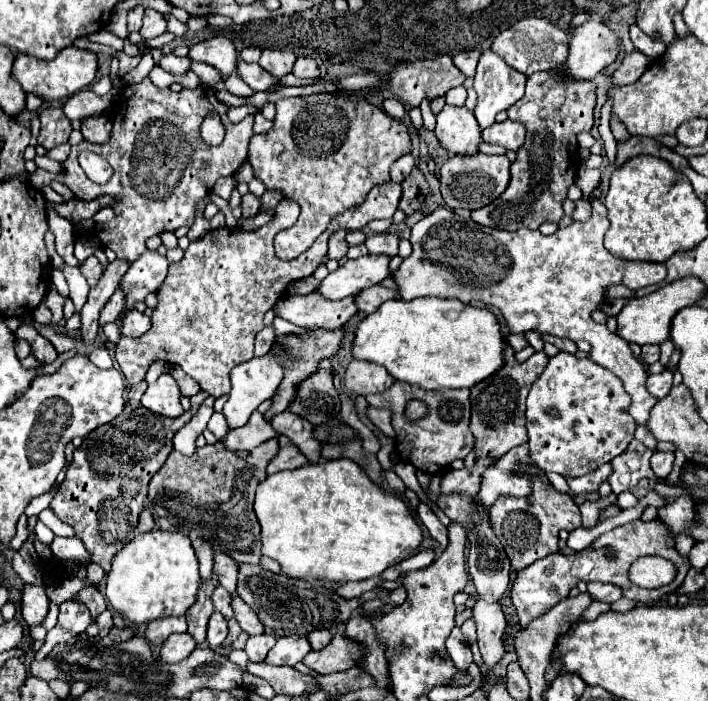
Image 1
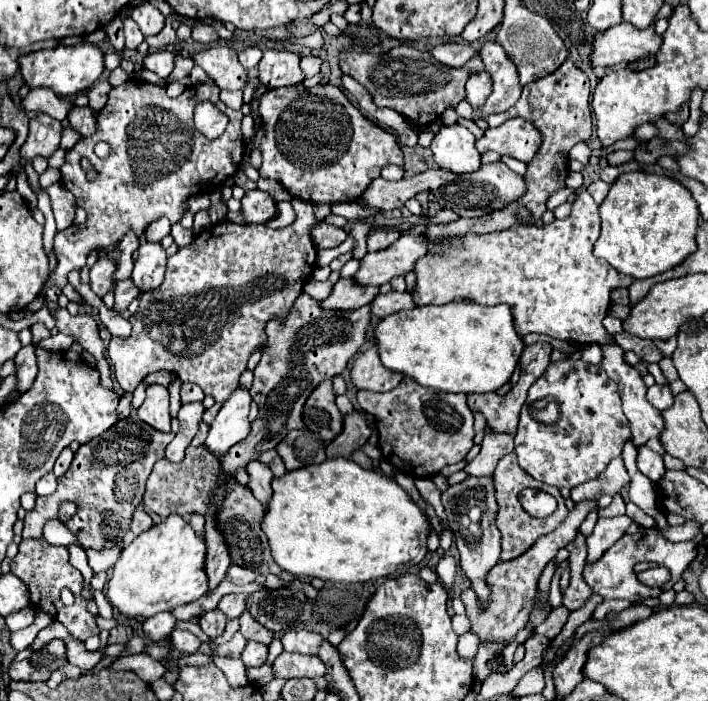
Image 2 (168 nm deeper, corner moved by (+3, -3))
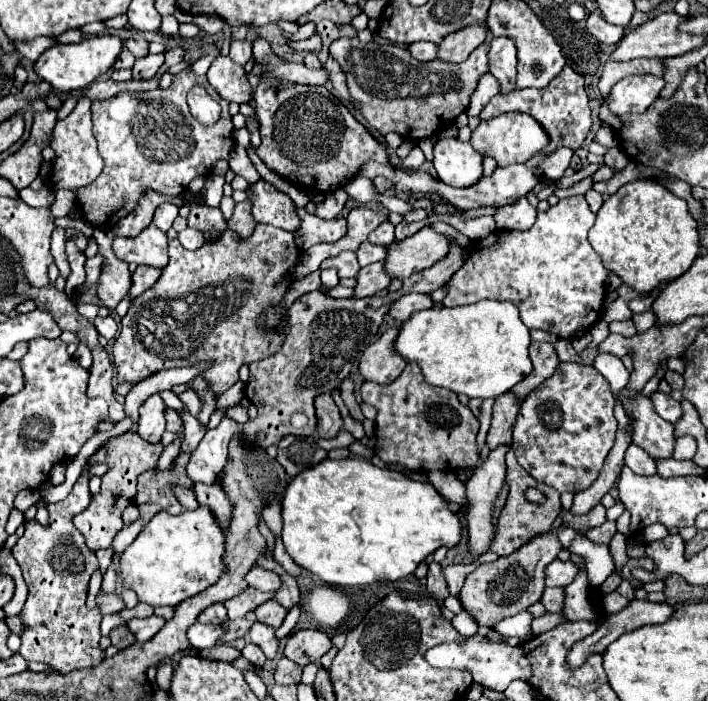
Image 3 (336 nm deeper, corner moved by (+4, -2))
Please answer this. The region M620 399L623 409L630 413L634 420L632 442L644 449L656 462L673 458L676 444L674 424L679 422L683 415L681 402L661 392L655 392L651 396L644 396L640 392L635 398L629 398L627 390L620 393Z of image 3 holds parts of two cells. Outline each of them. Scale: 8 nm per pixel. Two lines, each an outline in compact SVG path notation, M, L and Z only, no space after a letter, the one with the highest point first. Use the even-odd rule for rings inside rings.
M623 390L620 399L623 409L634 420L632 442L644 449L656 462L673 458L676 444L674 424L660 418L650 396L640 392L635 398L629 398L627 390Z
M655 392L650 396L650 400L660 418L672 424L679 422L680 418L682 418L683 408L681 402L673 399L671 395Z

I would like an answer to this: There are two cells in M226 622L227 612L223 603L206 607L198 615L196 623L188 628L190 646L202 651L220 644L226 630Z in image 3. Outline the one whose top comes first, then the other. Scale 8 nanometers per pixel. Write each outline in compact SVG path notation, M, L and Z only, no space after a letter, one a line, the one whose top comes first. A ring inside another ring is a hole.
M214 603L200 612L197 621L199 623L226 624L226 608L223 606L223 603Z
M196 623L188 628L187 637L191 647L200 651L221 643L226 624Z

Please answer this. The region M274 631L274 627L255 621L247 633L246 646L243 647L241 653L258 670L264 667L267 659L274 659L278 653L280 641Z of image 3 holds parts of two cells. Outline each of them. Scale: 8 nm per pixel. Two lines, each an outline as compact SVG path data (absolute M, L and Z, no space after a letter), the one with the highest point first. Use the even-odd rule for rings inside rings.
M255 621L247 633L247 640L260 647L260 650L264 652L266 660L274 659L278 653L280 641L277 639L274 631L274 627L269 627L269 625Z
M246 641L246 646L241 650L242 656L245 657L246 660L253 666L257 667L258 670L264 667L264 663L266 663L266 657L264 656L264 652L260 650L258 645Z

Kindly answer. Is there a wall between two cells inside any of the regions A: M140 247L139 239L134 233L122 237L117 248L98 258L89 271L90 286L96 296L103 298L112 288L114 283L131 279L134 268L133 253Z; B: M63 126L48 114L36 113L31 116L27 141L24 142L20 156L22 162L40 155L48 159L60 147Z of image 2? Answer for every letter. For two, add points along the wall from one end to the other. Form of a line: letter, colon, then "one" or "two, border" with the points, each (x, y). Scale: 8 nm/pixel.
A: two, border (105, 255), (115, 265), (112, 274), (114, 282)
B: one

